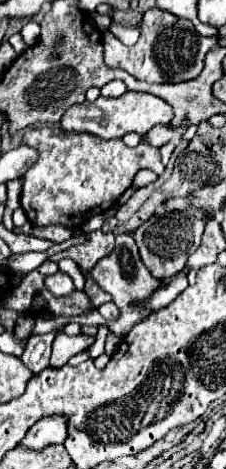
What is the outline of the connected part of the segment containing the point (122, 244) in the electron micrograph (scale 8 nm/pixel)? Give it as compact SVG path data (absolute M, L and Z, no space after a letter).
M119 234L115 238L115 250L107 258L97 262L97 266L91 270L91 276L105 292L109 292L113 296L113 302L119 308L119 316L113 320L113 328L109 328L119 338L129 334L129 330L137 322L141 322L145 316L149 316L149 310L143 306L137 306L137 302L145 302L161 286L161 280L153 278L149 274L149 270L145 268L145 264L141 262L139 252L137 252L137 244L135 244L133 236L129 236L129 234Z

